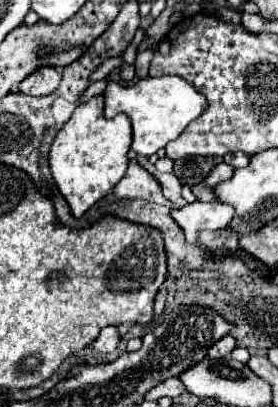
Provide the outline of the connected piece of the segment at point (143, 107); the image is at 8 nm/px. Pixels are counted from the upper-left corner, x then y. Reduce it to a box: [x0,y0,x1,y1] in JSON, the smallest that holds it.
[104,75,206,157]

